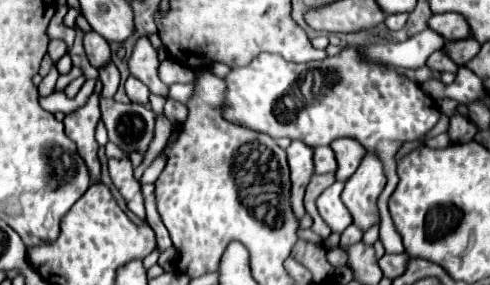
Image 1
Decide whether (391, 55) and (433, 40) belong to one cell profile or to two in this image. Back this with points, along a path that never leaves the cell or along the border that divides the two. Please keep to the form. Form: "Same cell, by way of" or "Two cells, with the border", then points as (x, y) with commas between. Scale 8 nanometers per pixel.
Same cell, by way of (416, 56)

